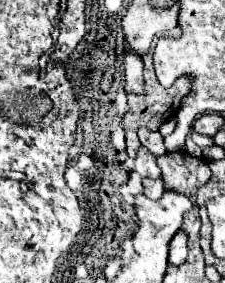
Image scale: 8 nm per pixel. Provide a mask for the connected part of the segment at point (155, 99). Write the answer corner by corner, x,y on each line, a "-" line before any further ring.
153,40
148,54
142,58
146,96
132,96
132,98
136,98
136,108
142,108
142,104
144,104
142,116
148,120
146,126
150,130
160,128
166,120
170,120
176,114
182,98
189,93
191,87
191,81
186,76
177,79
170,88
164,88
164,86
160,86
160,82
156,82
153,66
154,47

